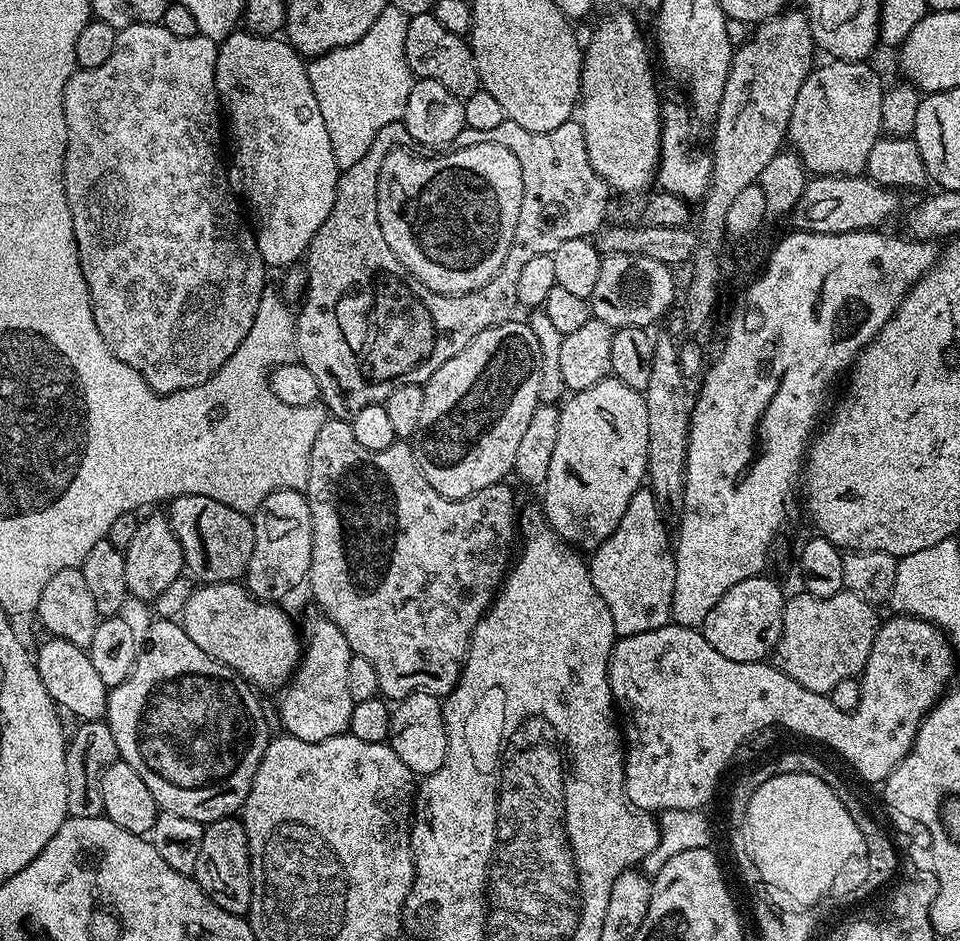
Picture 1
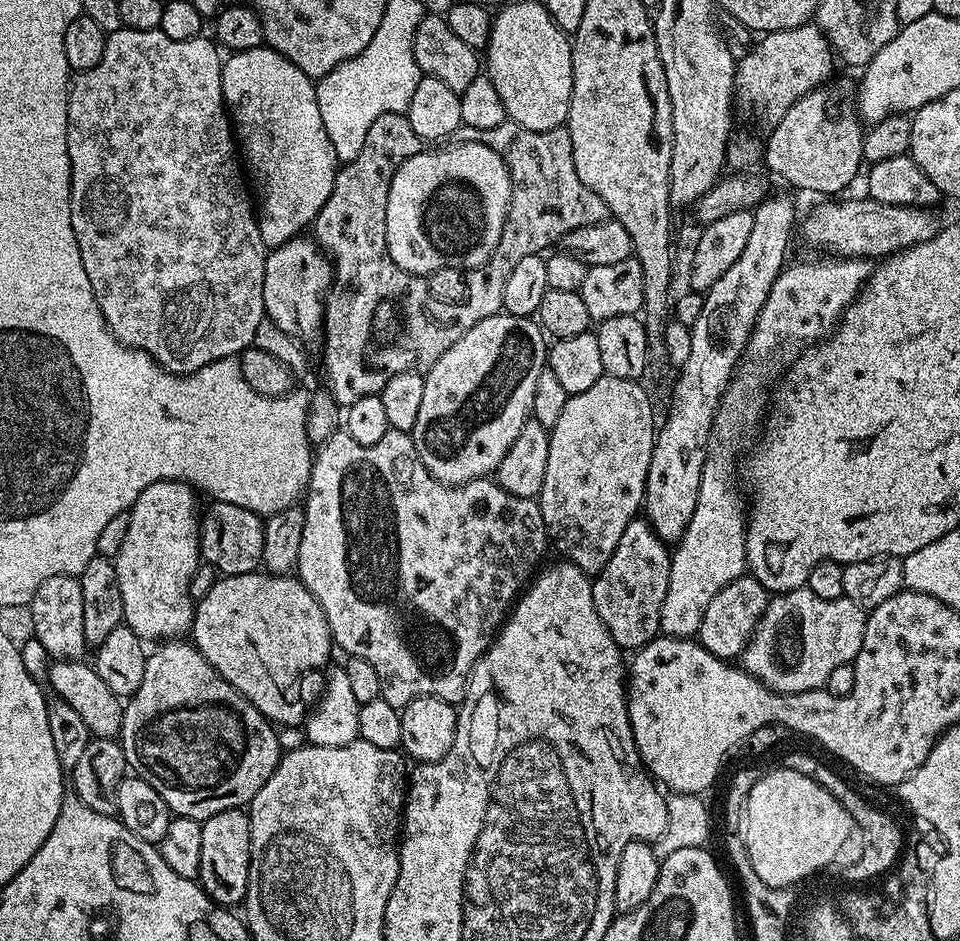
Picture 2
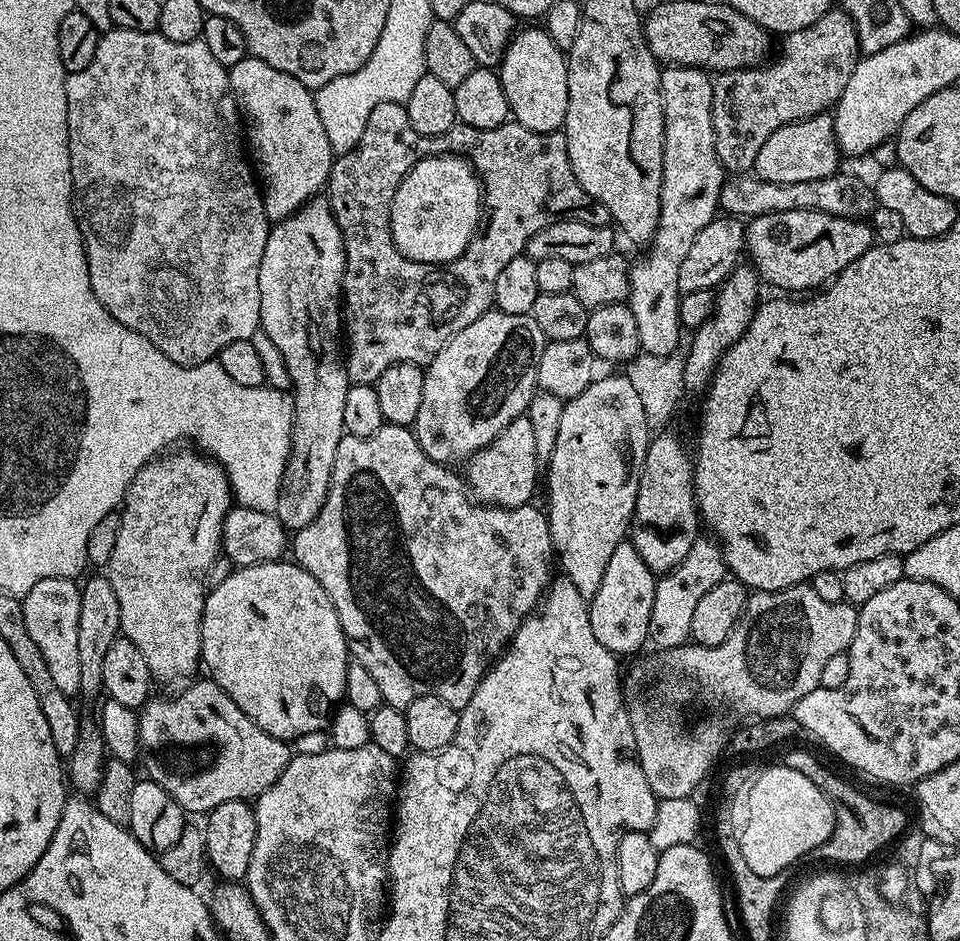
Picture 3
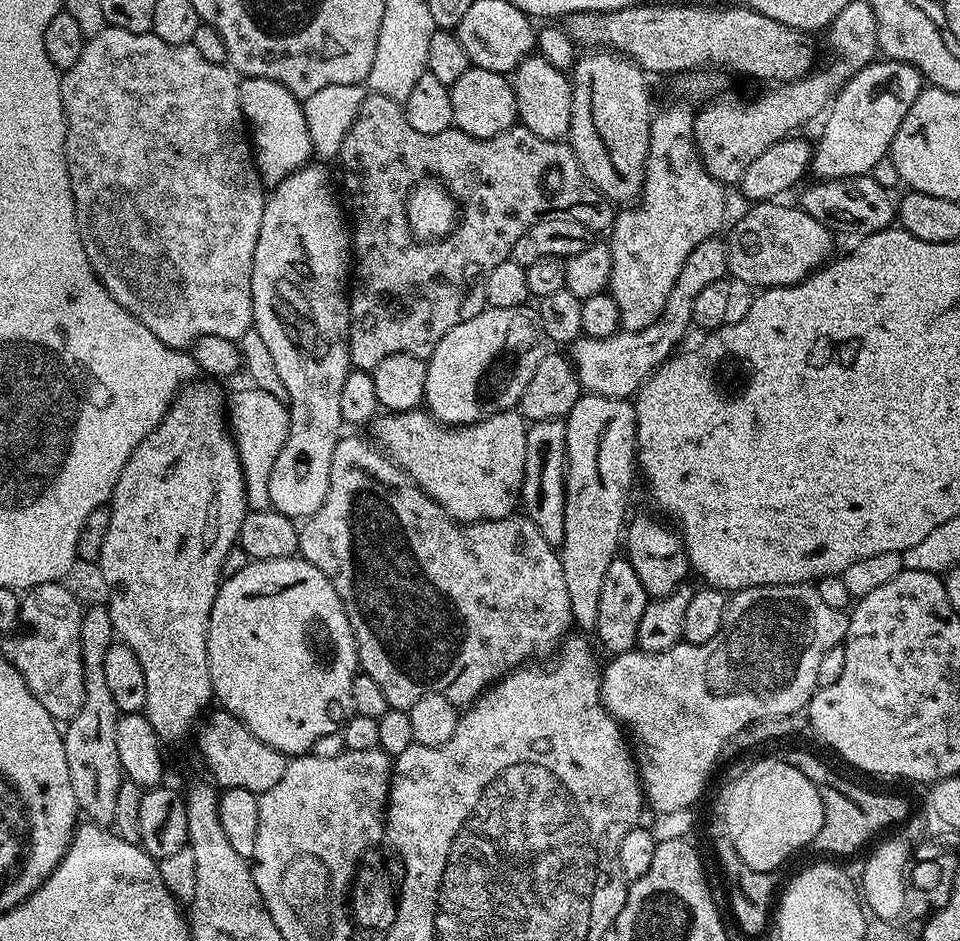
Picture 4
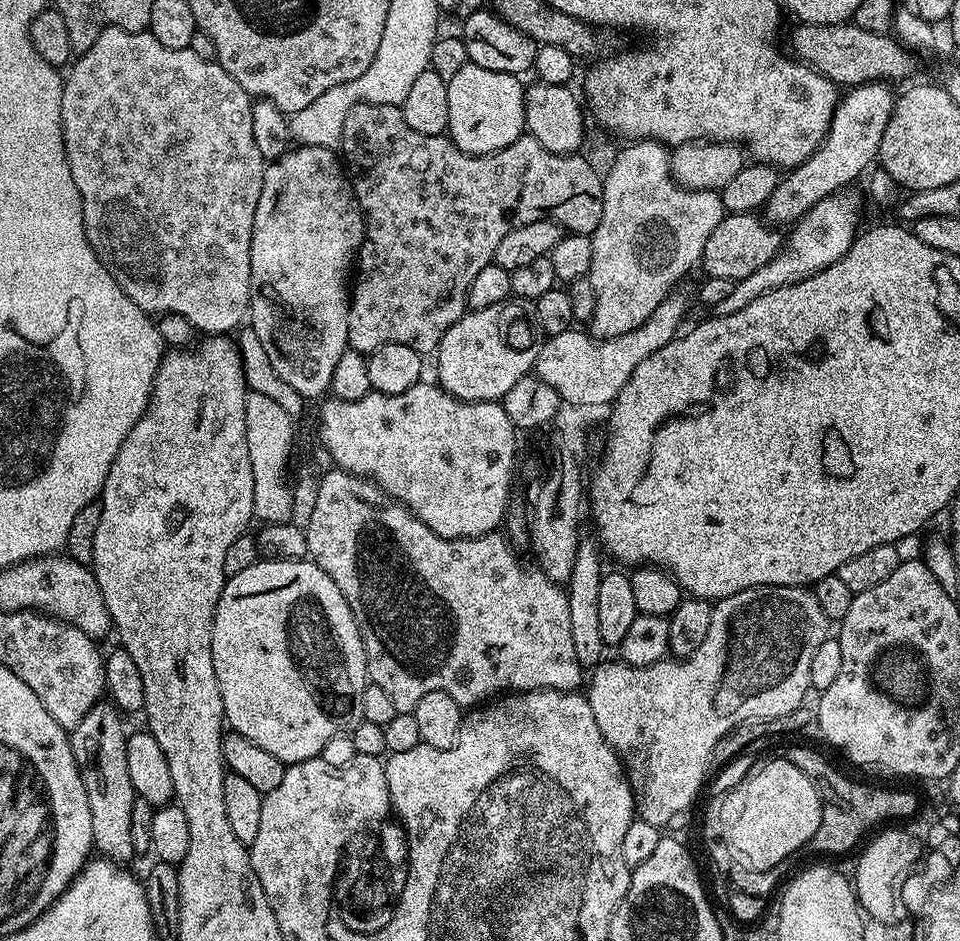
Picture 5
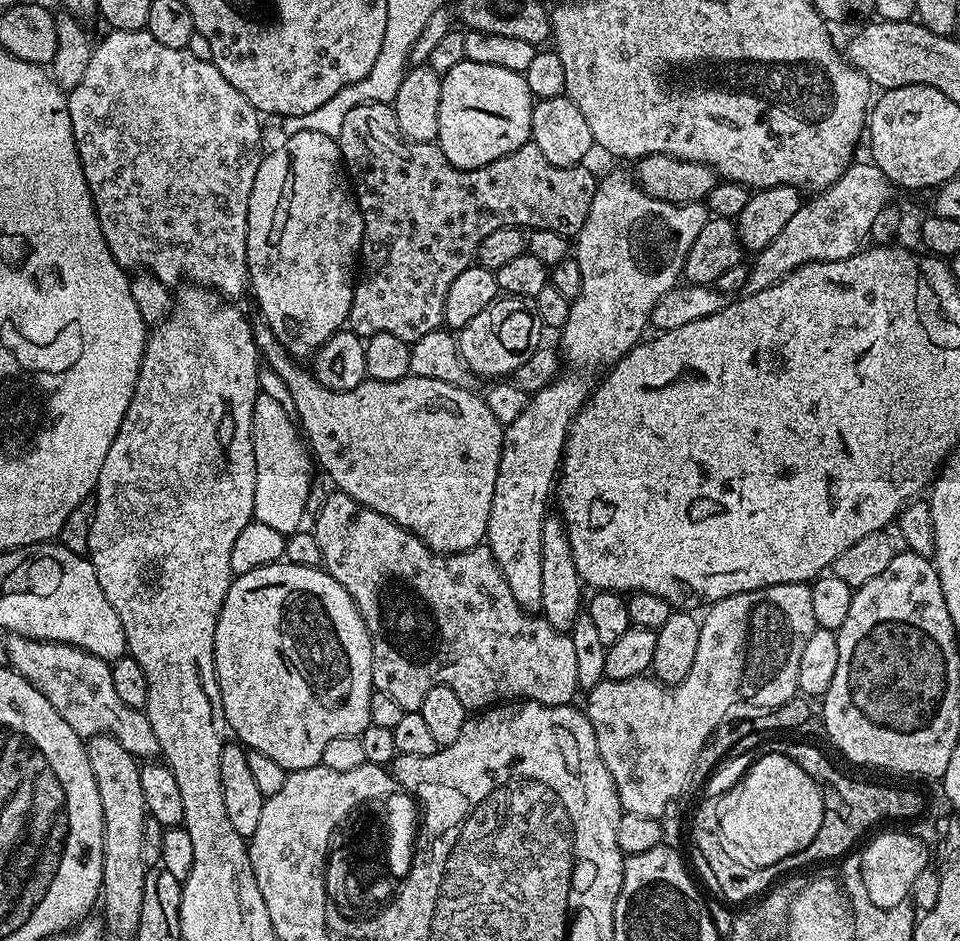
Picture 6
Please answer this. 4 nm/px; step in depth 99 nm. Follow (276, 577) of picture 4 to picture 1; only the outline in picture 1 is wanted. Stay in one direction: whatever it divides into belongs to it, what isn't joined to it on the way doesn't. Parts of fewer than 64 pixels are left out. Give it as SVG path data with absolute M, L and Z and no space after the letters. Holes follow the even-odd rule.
M240 582L206 584L190 594L182 623L186 634L190 634L190 642L206 650L210 658L230 666L257 689L280 690L291 680L302 655L301 633L280 608L279 603L256 599Z

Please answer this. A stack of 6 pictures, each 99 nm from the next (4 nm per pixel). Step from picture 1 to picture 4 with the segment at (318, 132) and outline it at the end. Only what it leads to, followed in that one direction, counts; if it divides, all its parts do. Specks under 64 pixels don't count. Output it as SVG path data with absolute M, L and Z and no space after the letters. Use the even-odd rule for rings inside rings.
M249 76L240 80L240 105L245 125L250 133L254 149L256 169L265 185L281 184L287 176L294 174L313 159L310 130L306 126L306 114L301 100L286 86L270 78Z

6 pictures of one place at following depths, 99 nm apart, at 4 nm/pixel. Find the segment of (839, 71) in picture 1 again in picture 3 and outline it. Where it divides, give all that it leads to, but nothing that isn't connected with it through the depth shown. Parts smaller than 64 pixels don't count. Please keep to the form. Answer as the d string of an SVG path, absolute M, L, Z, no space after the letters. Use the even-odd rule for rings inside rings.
M821 114L774 130L774 134L766 138L762 150L758 150L752 172L758 179L772 183L813 182L814 179L835 175L841 167L840 160L842 153L836 144L832 116Z

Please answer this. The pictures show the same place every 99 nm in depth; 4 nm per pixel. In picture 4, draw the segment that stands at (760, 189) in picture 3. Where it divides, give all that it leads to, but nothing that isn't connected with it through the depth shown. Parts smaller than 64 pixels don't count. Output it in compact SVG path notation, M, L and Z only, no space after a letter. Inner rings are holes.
M870 174L867 176L848 176L846 179L815 181L808 187L798 200L799 207L810 214L816 221L820 221L833 231L852 232L857 236L881 232L882 229L891 227L896 218L896 204L891 200L889 189L879 186L877 180Z

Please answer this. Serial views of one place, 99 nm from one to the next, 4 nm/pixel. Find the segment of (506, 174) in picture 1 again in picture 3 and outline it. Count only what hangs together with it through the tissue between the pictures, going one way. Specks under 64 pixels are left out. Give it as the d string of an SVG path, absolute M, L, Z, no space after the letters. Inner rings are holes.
M459 154L427 156L402 178L390 210L394 246L406 258L443 266L457 260L470 246L482 224L480 177L467 158Z

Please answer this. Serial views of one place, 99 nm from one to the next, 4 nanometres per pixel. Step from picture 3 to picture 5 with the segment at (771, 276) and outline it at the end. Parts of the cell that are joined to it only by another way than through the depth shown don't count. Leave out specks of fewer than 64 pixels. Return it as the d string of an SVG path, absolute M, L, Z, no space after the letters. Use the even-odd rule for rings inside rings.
M733 212L726 214L718 226L706 238L704 252L700 255L700 264L705 273L714 278L726 278L739 282L750 278L756 270L762 270L770 258L777 256L782 247L782 236L779 236L773 225L765 222L759 215L750 212Z

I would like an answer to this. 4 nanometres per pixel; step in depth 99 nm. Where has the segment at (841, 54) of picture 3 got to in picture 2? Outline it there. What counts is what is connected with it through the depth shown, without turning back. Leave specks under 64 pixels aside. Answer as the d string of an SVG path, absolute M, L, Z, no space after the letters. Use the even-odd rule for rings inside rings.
M815 22L791 28L766 32L748 53L739 57L736 65L734 96L744 108L760 108L762 115L774 125L806 94L833 79L832 67L838 64L832 44L824 37L824 31Z

